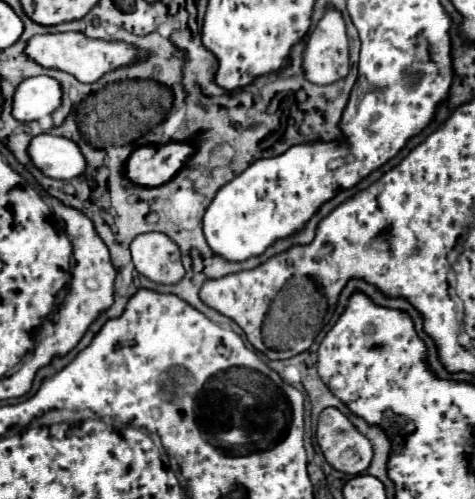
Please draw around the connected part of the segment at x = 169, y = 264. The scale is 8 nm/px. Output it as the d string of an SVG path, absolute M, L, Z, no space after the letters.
M162 232L136 236L130 250L136 270L152 282L178 284L186 274L180 260L178 244Z

